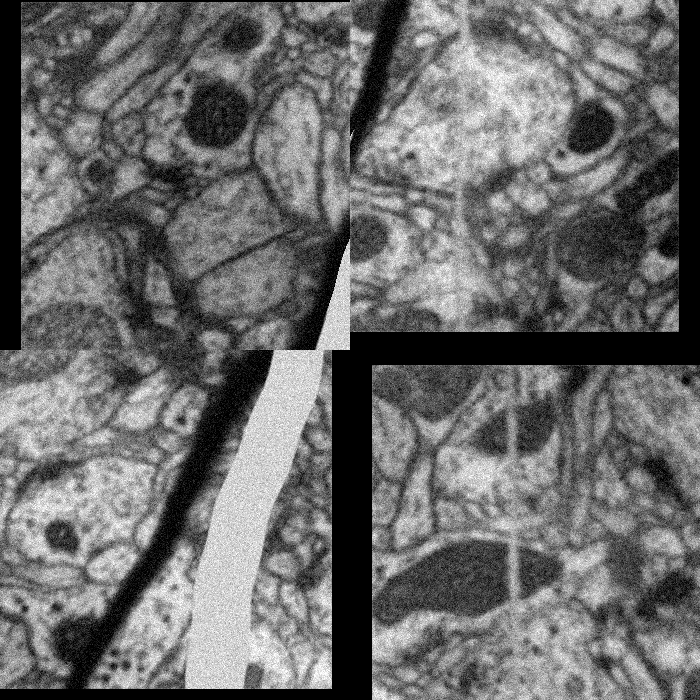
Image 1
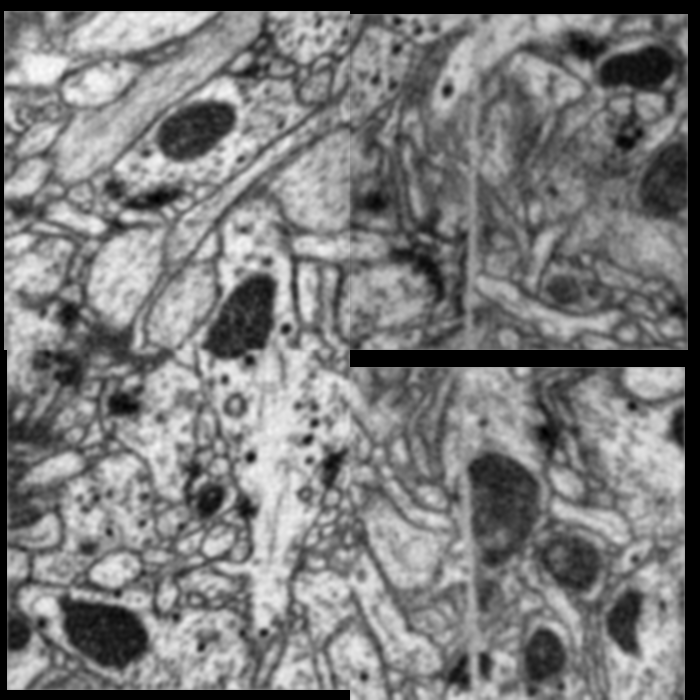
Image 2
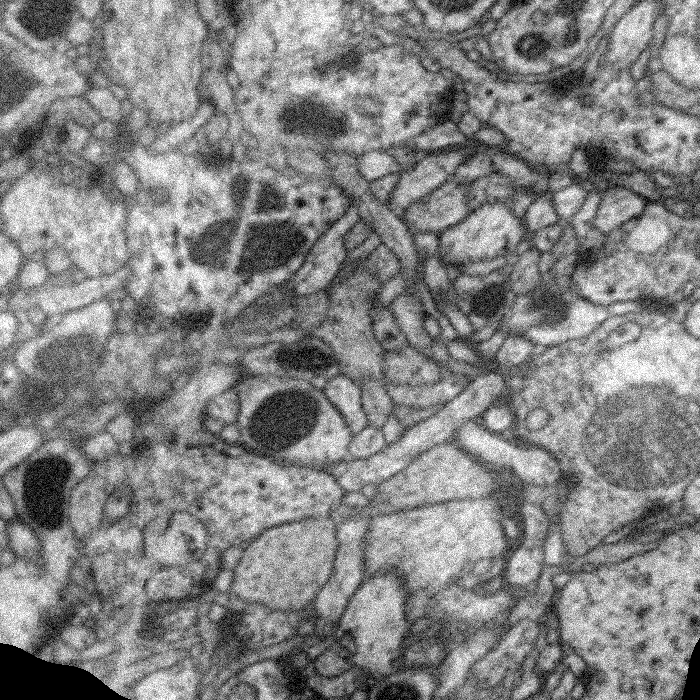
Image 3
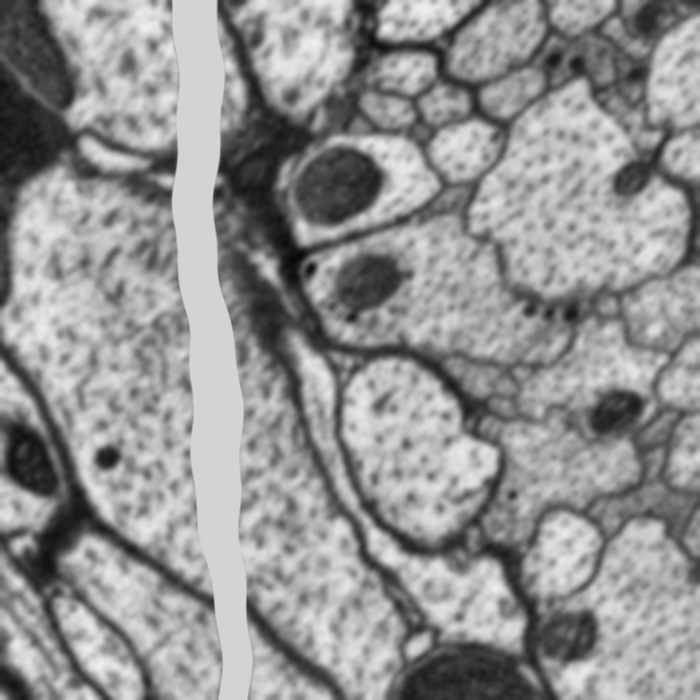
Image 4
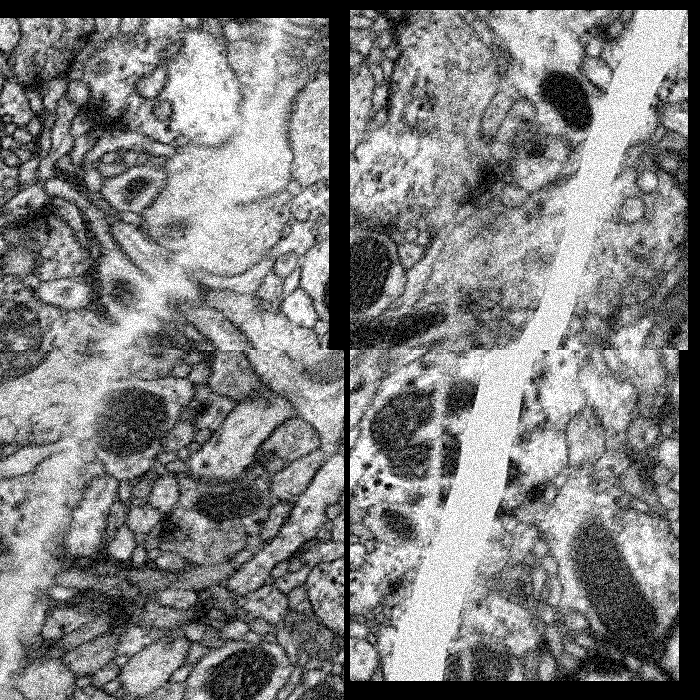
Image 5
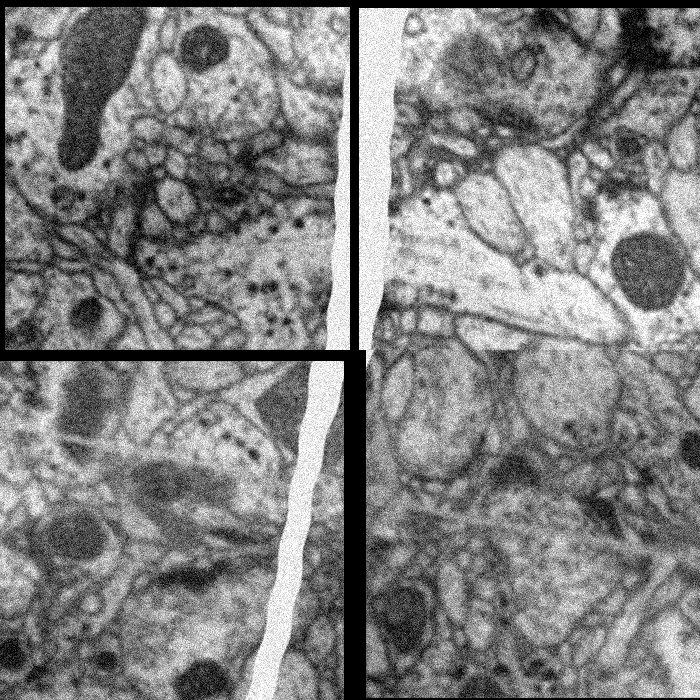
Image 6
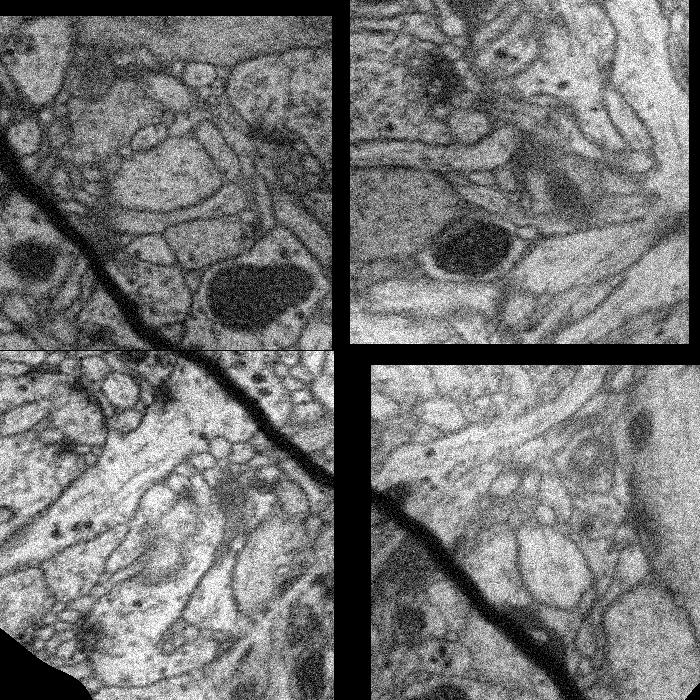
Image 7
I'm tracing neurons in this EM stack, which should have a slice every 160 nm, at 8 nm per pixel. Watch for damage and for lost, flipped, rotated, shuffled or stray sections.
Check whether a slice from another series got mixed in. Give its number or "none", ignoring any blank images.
4

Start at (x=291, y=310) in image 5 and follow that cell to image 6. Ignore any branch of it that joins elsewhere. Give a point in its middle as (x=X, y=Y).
(x=397, y=382)

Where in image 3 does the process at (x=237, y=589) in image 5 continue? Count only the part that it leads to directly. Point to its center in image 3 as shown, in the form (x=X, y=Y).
(x=428, y=173)

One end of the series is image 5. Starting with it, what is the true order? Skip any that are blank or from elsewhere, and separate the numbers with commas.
5, 3, 1, 6, 2, 7

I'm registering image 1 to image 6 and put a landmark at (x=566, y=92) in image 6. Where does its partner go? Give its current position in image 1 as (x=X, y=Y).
(x=69, y=254)

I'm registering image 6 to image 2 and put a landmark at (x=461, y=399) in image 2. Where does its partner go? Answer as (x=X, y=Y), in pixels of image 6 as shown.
(x=272, y=480)

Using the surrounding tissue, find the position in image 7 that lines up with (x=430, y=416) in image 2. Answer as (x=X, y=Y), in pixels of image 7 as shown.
(x=408, y=486)

